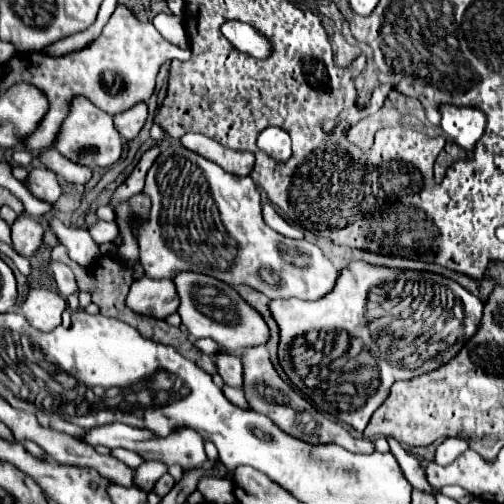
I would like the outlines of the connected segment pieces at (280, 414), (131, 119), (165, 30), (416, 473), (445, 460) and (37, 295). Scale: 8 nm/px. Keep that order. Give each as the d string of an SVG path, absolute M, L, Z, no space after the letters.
M257 345L257 347L243 349L241 361L243 361L243 393L245 393L245 399L247 399L249 407L255 413L267 415L283 433L289 433L291 437L301 439L301 441L311 443L311 445L335 443L335 445L345 447L351 453L365 453L367 455L367 453L373 453L375 451L375 445L373 445L371 439L353 437L347 431L347 425L343 425L341 421L335 421L335 419L319 413L289 383L285 383L277 375L277 371L275 371L275 367L273 367L273 363L269 359L269 353L267 353L265 345Z
M137 103L129 111L117 113L113 119L115 119L115 129L121 131L123 139L131 141L137 137L137 133L141 131L141 127L147 119L147 103Z
M159 13L155 15L155 29L173 45L177 47L189 47L189 37L185 31L185 23L183 17L177 15L167 15L167 13Z
M389 439L389 447L391 447L391 453L395 455L395 459L397 459L397 463L399 463L399 467L401 467L401 471L403 471L403 475L407 477L409 483L411 483L413 487L417 487L417 489L435 493L435 489L433 489L433 487L427 483L427 479L425 479L425 471L421 469L419 459L413 457L411 453L407 453L395 439Z
M451 437L451 439L445 439L437 451L435 451L435 463L439 465L449 465L453 463L461 453L465 453L469 449L469 443L465 439L459 439L459 437Z
M31 289L27 293L25 303L21 305L19 313L25 315L27 323L39 331L53 331L61 325L61 313L65 311L67 303L61 295L49 289Z

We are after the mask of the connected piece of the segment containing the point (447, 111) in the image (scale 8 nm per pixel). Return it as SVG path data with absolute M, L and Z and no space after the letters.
M443 105L441 113L443 113L443 119L441 119L443 131L461 149L473 151L475 143L479 141L485 129L485 115L477 109L465 109L465 107L453 107L453 105Z

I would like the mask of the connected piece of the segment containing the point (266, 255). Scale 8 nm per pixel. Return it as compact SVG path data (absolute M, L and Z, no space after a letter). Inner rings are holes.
M163 147L161 155L155 159L153 167L147 173L143 193L151 199L151 209L145 221L139 223L141 229L137 235L139 243L139 261L145 269L145 275L151 279L171 279L177 271L195 271L211 275L229 285L249 285L269 299L305 299L317 301L325 297L337 283L337 269L321 253L317 245L301 239L285 239L277 235L271 227L265 225L261 217L261 195L255 181L247 177L237 177L223 171L213 161L181 147ZM229 237L235 243L235 253L229 255Z

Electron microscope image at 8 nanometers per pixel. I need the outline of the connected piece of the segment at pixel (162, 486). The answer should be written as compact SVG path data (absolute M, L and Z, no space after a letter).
M167 472L156 482L152 492L163 497L173 488L175 483L173 477Z

